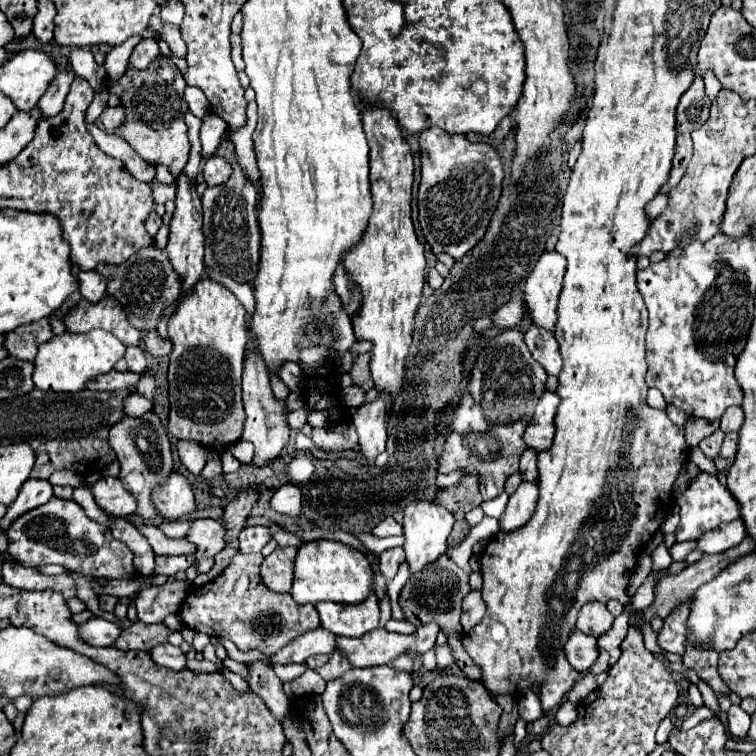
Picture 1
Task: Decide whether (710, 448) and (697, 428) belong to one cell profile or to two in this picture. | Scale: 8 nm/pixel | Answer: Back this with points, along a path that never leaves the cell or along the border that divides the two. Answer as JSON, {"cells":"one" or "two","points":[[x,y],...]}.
{"cells":"two","points":[[698,447],[698,444],[701,443],[701,441],[705,439],[705,437],[708,437],[710,434],[713,434],[716,430],[720,430]]}

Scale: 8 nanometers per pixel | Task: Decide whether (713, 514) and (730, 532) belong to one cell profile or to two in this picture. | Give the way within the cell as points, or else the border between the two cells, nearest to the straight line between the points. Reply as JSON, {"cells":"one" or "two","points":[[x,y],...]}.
{"cells":"two","points":[[698,540],[704,534],[706,534],[707,531],[714,530],[715,527],[721,526],[725,523],[730,523],[731,521],[740,518]]}

